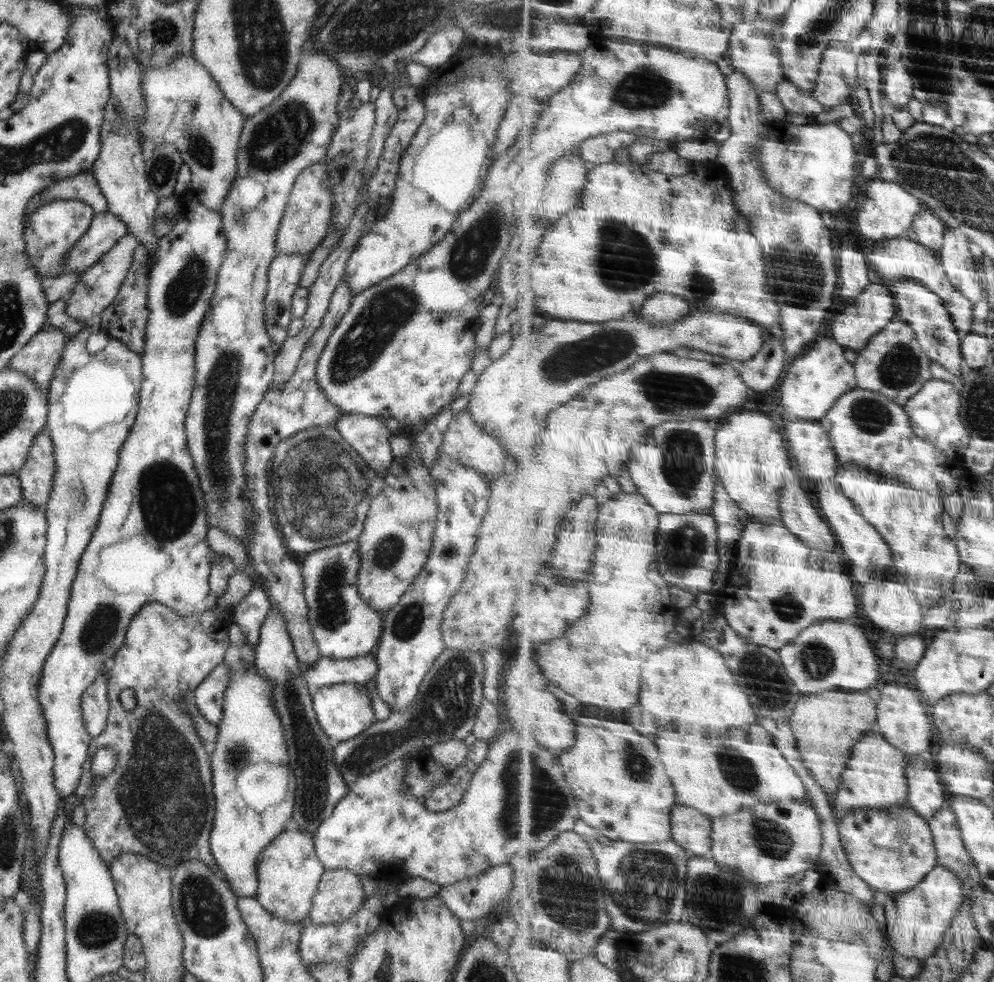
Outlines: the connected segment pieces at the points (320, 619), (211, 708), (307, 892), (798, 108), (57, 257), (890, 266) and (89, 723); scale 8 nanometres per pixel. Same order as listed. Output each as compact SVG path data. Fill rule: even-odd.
M357 540L342 542L326 549L309 553L302 562L303 587L307 602L308 621L312 635L318 645L321 656L349 659L374 653L382 636L382 617L384 612L374 610L364 602L357 591L357 576L360 569L360 545Z
M220 663L196 688L193 701L198 712L216 726L222 720L224 693L230 676L228 667Z
M292 817L290 822L286 824L285 831L274 838L270 844L266 845L257 864L257 879L259 881L258 890L254 896L255 899L270 914L273 914L276 918L281 918L282 920L289 920L289 922L305 923L310 920L309 914L312 901L315 898L317 886L325 871L325 868L316 856L313 837L310 839L310 837L306 835L307 833L308 832L299 830Z
M789 81L782 82L778 86L778 94L780 94L788 112L807 115L824 114L824 112L827 112L814 93L806 92Z
M56 198L39 206L26 221L23 239L31 264L42 275L57 277L63 272L63 262L77 240L88 230L95 212L93 208L76 199Z
M908 236L899 237L898 240L876 241L874 251L868 255L869 265L872 269L883 274L887 284L894 286L895 282L913 278L921 280L933 290L935 294L941 295L947 305L950 306L950 312L953 314L953 321L958 327L961 337L965 339L972 333L972 324L974 324L974 302L968 299L961 292L949 277L945 262L940 257L940 252L936 249L924 246L917 240L911 240Z
M102 671L82 693L81 707L85 729L92 738L103 732L109 713L108 673Z

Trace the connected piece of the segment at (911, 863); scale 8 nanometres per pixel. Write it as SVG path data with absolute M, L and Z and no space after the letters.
M910 803L890 809L858 809L839 823L853 867L884 896L916 888L940 864L931 821Z

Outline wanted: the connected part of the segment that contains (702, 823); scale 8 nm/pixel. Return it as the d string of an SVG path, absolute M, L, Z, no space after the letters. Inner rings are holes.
M677 804L673 810L673 839L691 850L693 856L694 854L703 857L711 855L714 846L713 817L693 806Z

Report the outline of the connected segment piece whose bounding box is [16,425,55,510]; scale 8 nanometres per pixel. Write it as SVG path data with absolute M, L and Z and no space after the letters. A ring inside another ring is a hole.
M45 425L34 438L25 465L16 474L21 482L24 501L44 510L52 491L54 473L53 442Z

